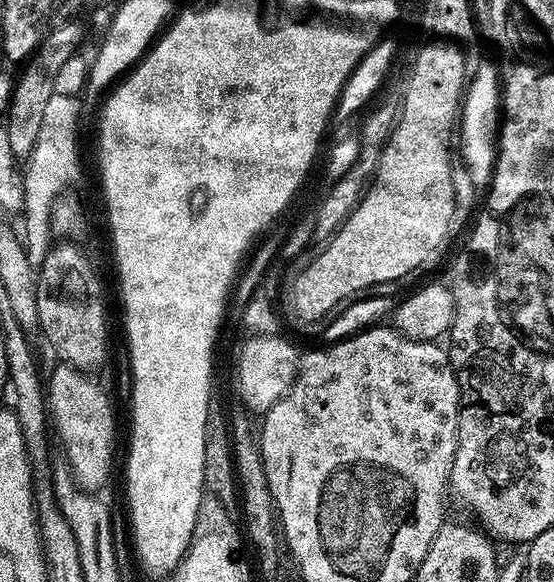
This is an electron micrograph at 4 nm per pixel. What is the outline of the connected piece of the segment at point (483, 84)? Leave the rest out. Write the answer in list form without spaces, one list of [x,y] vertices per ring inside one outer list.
[[[487,60],[483,65],[474,67],[472,78],[466,87],[463,99],[463,109],[461,112],[461,144],[463,146],[464,168],[473,172],[473,183],[477,191],[481,192],[490,185],[494,172],[495,157],[497,155],[498,130],[501,126],[501,78],[498,67]]]

